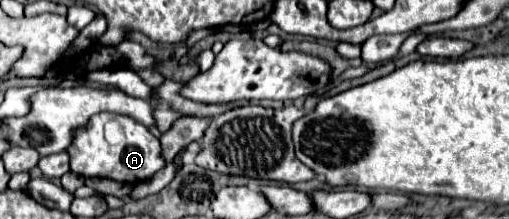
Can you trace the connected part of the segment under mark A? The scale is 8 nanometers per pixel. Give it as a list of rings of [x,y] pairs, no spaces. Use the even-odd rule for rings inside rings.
[[[98,113],[90,119],[86,129],[80,129],[68,147],[70,155],[70,169],[82,177],[104,177],[104,179],[114,179],[122,183],[140,183],[150,179],[156,171],[160,171],[166,161],[160,151],[160,141],[158,137],[138,123],[136,119],[130,119],[126,115],[118,113]],[[110,119],[116,119],[124,127],[124,141],[120,145],[110,145],[104,137],[104,127]]]

